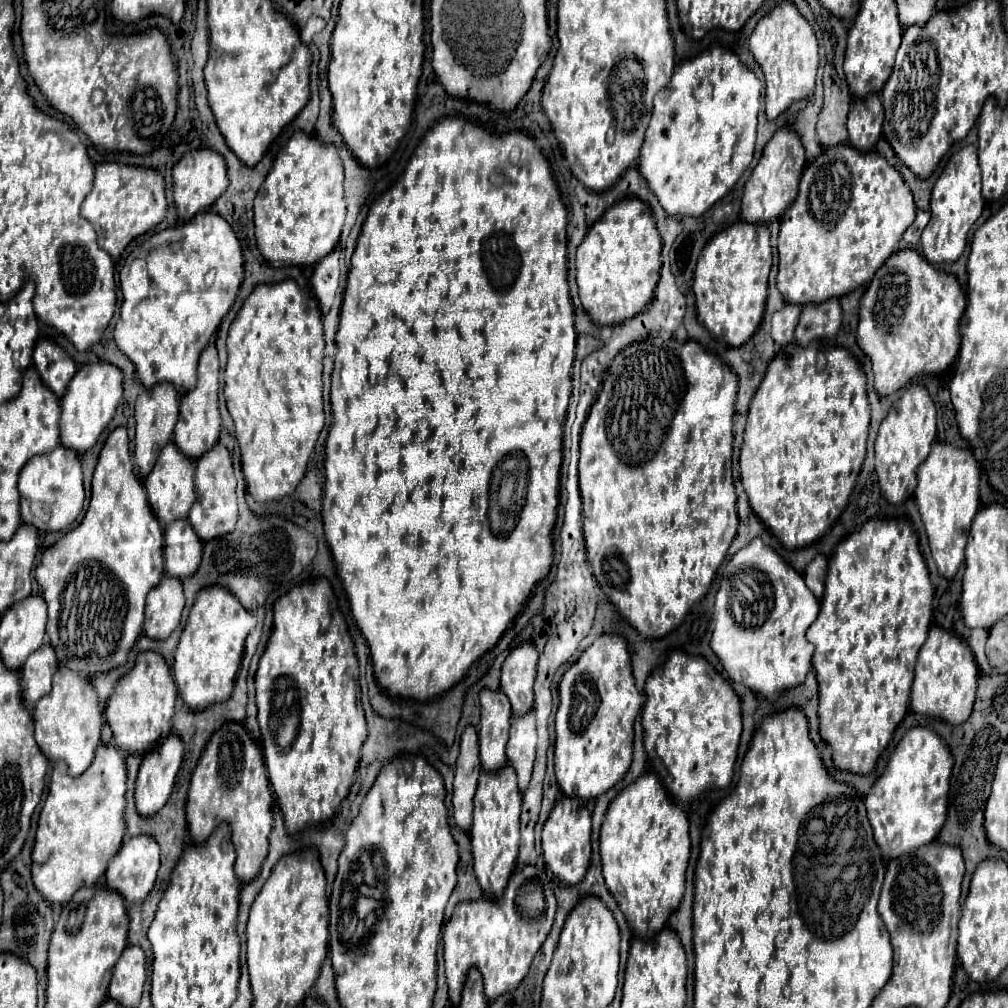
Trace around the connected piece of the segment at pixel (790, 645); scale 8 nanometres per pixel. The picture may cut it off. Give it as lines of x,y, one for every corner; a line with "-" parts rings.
753,539
729,563
733,575
723,575
715,597
715,631
711,649
727,675
765,699
775,699
805,681
811,669
813,645
805,633
819,615
819,603
803,577
761,539

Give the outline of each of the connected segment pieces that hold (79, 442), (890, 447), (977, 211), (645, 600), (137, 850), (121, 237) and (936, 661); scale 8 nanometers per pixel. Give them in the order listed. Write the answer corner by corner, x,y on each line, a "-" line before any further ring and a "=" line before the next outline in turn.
87,363
75,373
65,397
59,401
59,405
61,405
59,439
61,439
61,445
65,445
65,449
85,453
87,449
91,449
97,443
99,435
113,419
115,409
121,401
121,395
123,395
121,379
123,379
121,369
117,369
111,363
=
913,385
905,389
903,397
893,405
889,415
883,419
877,441
875,441
875,473
879,479
881,495
889,503
899,505
913,497
913,489
917,487
915,469
929,455
929,449
935,437
937,437
935,405
927,389
921,385
=
965,145
953,153
937,179
931,195
931,221
923,231
921,249
931,263
953,263
959,259
967,245
967,235
973,223
981,217
983,197
981,197
981,169
977,165
977,147
=
655,337
655,339
647,339
647,341
643,341
643,343
633,343
631,347
627,347
623,353
619,353
619,355
613,359
613,363
611,363
611,367
609,367
609,371
607,371
607,375
605,375
605,379
603,379
603,389
601,389
597,401
593,403
593,407
591,407
591,411
589,411
589,415
587,415
587,421
583,423
583,431
581,431
581,457
579,457
579,489
581,489
581,499
583,499
583,535
585,535
585,543
587,543
587,561
589,561
591,569
593,569
593,575
595,575
597,581
599,581
601,591
609,597
609,601
615,605
615,609
641,633
643,639
659,639
659,637
665,637
667,633
671,633
675,627
679,627
679,625
683,623
683,619
685,619
685,615
689,613
689,609
691,609
697,601
701,601
701,599
707,595
707,591
709,591
709,587
711,587
711,581
713,581
713,577
715,577
715,573
717,573
717,569
719,569
723,557
727,555
727,549
729,549
731,541
733,541
735,535
737,535
737,527
739,527
739,517
737,517
737,495
735,495
735,485
733,485
733,477
731,477
731,453
733,453
731,447
733,447
735,397
737,397
737,375
735,375
719,357
707,353
707,351
705,351
699,343
695,343
695,341
679,343
679,341
675,341
675,339
663,341
661,337
=
131,837
123,841
121,851
115,855
115,859
109,863
109,869
105,873
107,877
107,887
117,889
121,897
127,899
129,905
137,905
149,897
155,881
157,881
157,871
159,871
159,849
153,837
=
101,163
95,167
95,187
81,205
81,215
95,227
101,249
117,259
125,247
159,225
167,215
165,181
153,169
129,167
121,163
=
933,625
917,657
915,681
911,689
911,711
917,715
943,719
949,725
961,725
969,719
969,713
973,711
977,679
979,669
969,647
961,643
961,639
953,633

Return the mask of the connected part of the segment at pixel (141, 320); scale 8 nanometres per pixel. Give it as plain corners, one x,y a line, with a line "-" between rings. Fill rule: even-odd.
197,213
191,221
165,229
137,247
121,271
123,303
115,325
117,347
133,361
145,389
169,381
177,391
187,393
197,383
197,361
207,343
215,337
221,321
229,313
243,283
243,251
231,225
217,213

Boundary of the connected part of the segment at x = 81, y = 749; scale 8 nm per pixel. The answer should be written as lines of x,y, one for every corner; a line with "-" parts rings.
59,669
53,677
51,693
35,705
33,721
37,745
49,761
65,761
71,777
81,775
91,765
95,749
101,743
99,733
103,727
103,713
95,687
89,685
85,677
69,669

